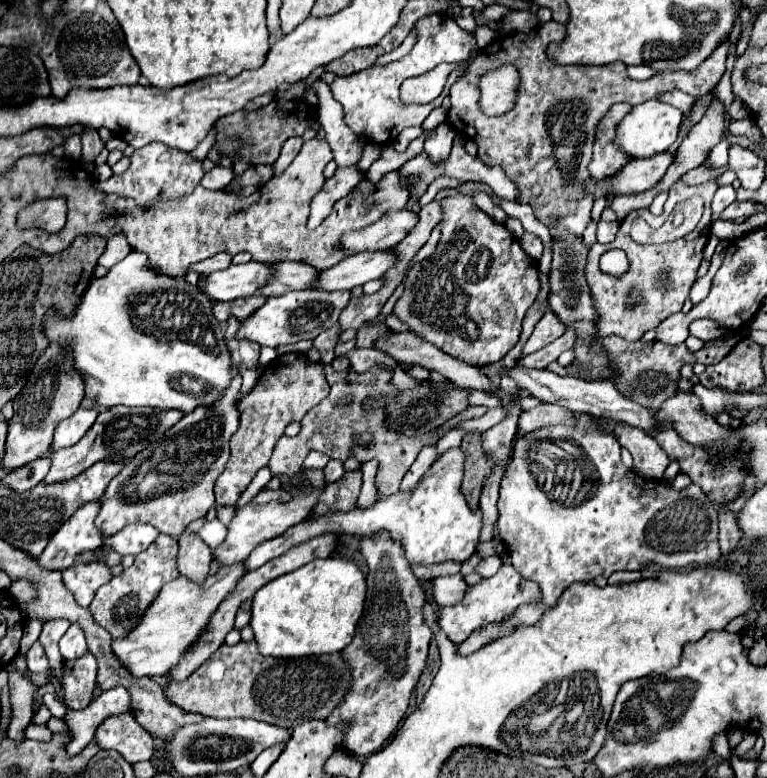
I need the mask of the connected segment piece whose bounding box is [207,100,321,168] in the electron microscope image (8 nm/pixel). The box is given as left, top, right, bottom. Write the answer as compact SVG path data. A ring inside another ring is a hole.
M273 100L271 104L267 104L265 108L259 108L255 112L235 112L235 114L229 114L225 118L221 118L217 122L217 140L219 138L229 138L229 136L243 136L245 140L245 146L239 154L235 154L235 158L221 158L215 148L217 144L211 148L209 152L209 160L213 160L213 164L221 164L221 166L227 166L231 168L233 162L241 160L241 162L247 162L249 166L259 166L259 164L275 164L275 160L279 158L279 152L281 152L281 146L287 138L291 136L303 136L305 132L305 126L313 126L315 130L319 130L321 126L317 122L309 122L307 120L309 116L295 116L295 102L289 102L289 100Z

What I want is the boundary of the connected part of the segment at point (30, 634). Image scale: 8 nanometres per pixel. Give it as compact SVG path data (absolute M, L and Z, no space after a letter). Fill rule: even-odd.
M29 618L27 624L25 624L25 628L23 628L23 640L21 640L21 648L19 648L19 654L21 654L21 656L27 654L27 650L29 650L31 644L39 638L39 634L41 634L41 620Z

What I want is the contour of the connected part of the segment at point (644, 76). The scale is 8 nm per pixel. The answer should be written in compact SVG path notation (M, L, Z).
M646 64L627 66L627 71L628 76L636 80L647 80L656 74L656 72Z

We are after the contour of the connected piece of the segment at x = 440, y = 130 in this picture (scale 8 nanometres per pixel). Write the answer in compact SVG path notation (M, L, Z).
M443 122L443 124L439 124L439 126L435 128L435 132L425 140L423 152L427 154L427 158L429 158L433 164L441 164L441 162L445 162L445 160L449 158L455 136L457 136L455 128L451 128L451 124Z

